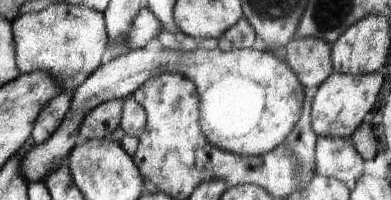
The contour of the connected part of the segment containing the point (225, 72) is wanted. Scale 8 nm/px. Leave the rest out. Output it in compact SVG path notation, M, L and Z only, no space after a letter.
M257 45L237 51L171 51L171 49L132 49L107 64L101 64L73 91L71 109L59 129L41 145L33 147L21 159L21 171L29 183L57 169L59 163L80 142L80 125L83 117L100 103L124 99L137 91L147 79L161 75L181 75L191 80L199 94L199 125L201 133L212 146L238 156L266 155L280 146L293 131L301 117L304 87L295 72L276 52L265 51Z

